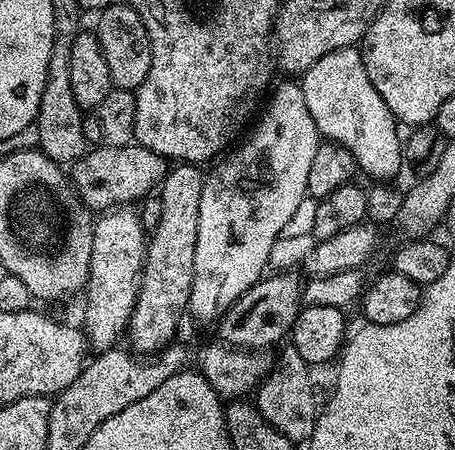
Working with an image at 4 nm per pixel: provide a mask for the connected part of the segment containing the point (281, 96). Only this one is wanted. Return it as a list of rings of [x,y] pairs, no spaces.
[[[296,80],[284,81],[288,82],[271,91],[267,99],[268,107],[266,102],[264,115],[256,131],[244,143],[241,141],[223,159],[225,162],[204,179],[198,208],[198,244],[194,248],[194,284],[187,308],[187,313],[191,317],[193,314],[200,322],[219,323],[234,300],[238,300],[242,292],[265,277],[269,269],[270,248],[274,248],[276,241],[287,231],[290,220],[300,214],[300,205],[306,202],[306,175],[310,173],[310,164],[314,160],[314,152],[318,152],[322,137],[306,108],[301,83]]]

